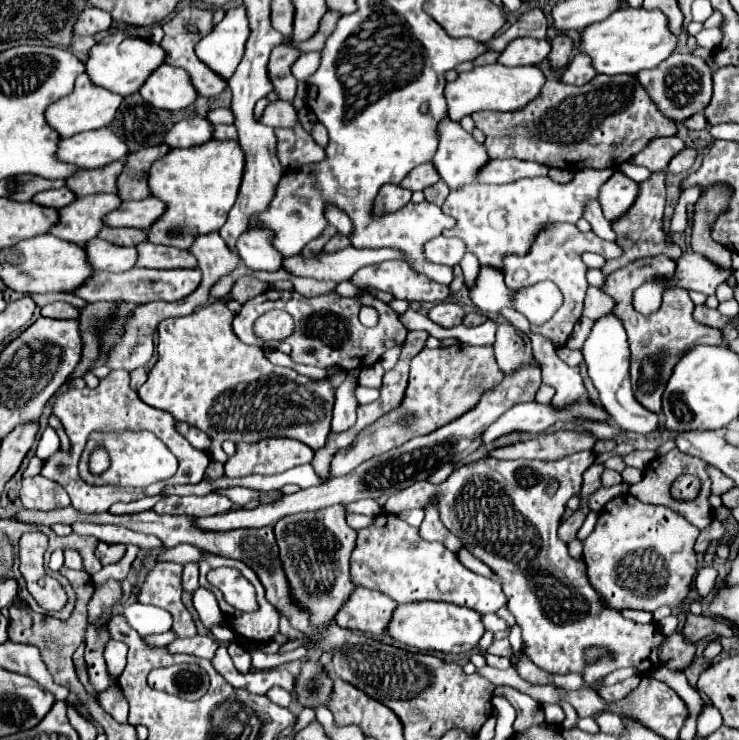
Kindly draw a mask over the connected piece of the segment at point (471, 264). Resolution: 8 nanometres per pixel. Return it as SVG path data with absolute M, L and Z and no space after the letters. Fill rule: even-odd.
M465 253L465 257L461 259L459 263L463 267L463 273L465 273L465 283L469 287L469 283L475 283L475 277L477 277L477 269L479 269L479 261L473 253Z

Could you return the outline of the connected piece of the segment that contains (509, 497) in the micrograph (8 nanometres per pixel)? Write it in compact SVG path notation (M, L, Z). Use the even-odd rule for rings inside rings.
M581 451L557 461L521 461L521 459L499 461L495 457L487 457L457 467L445 483L434 485L427 479L417 481L411 487L393 494L384 507L388 512L398 515L408 509L424 509L424 506L428 506L431 501L437 501L440 519L447 525L447 529L459 537L463 537L465 529L465 545L473 545L473 555L483 563L487 563L495 579L501 583L503 593L507 595L507 607L513 613L523 633L523 653L547 673L553 675L581 673L585 683L591 689L599 691L603 677L607 677L611 671L623 667L639 667L643 659L647 659L651 651L663 643L663 635L655 623L637 625L633 621L623 619L621 611L603 607L599 603L595 589L587 581L585 565L571 559L567 553L567 545L557 537L565 505L571 495L579 493L581 475L593 461L595 461L593 451ZM549 477L555 477L559 481L559 489L553 497L545 495L545 485ZM589 647L605 647L609 649L609 655L605 659L589 663L585 659L585 651Z

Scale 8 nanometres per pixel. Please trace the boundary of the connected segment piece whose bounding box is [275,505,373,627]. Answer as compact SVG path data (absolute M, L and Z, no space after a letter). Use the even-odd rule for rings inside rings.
M331 505L313 513L295 513L275 523L275 537L279 557L293 589L293 597L311 611L311 621L321 627L335 617L339 607L347 601L355 585L349 579L349 555L355 547L355 529L373 523L373 517L349 513L345 521L345 507ZM349 525L353 527L349 527Z

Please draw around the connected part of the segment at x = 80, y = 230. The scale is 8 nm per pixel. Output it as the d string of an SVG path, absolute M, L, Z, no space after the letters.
M87 195L77 197L67 207L59 209L59 221L51 227L49 235L59 239L83 245L85 241L93 239L99 229L103 227L103 217L117 209L121 199L117 195Z

